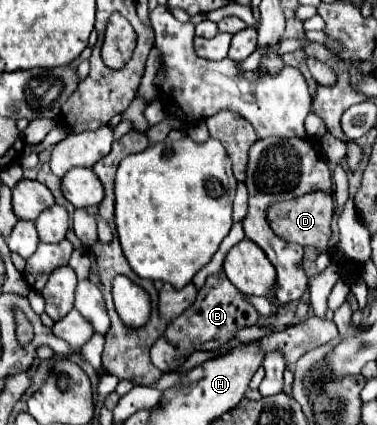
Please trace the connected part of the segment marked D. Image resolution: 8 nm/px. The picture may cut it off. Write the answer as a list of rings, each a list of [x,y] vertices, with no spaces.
[[[316,191],[316,193],[306,193],[298,199],[290,199],[290,201],[278,201],[274,205],[270,205],[268,211],[268,223],[272,227],[272,231],[280,237],[286,239],[290,243],[298,243],[302,247],[306,245],[314,245],[320,253],[326,251],[326,245],[331,239],[331,220],[334,215],[334,197],[332,194]]]

